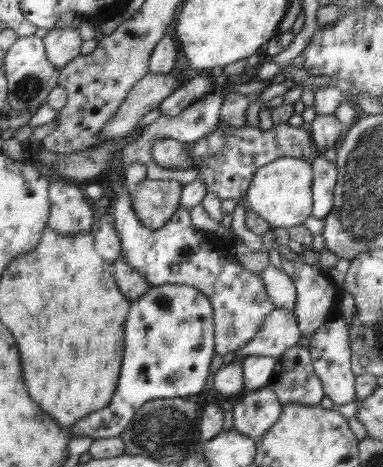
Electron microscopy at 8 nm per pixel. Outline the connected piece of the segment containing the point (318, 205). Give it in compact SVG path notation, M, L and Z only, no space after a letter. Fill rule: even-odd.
M320 154L313 159L312 169L315 170L313 187L315 208L313 208L313 216L322 220L330 214L334 206L334 188L338 182L339 170L330 160L324 157L324 154Z

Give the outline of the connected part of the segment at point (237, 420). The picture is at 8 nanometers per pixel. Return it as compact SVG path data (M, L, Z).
M268 386L250 391L232 410L233 429L244 436L260 440L276 425L283 410L282 403Z

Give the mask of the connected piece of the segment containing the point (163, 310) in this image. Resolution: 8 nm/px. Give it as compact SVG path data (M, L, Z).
M163 284L150 286L149 291L141 296L129 307L125 328L124 368L120 368L119 384L116 388L116 400L112 400L112 408L98 410L96 414L88 416L86 420L76 420L76 428L72 428L73 437L89 437L94 440L108 439L122 436L124 429L132 424L138 410L155 399L184 399L190 395L199 395L206 384L208 368L214 358L215 341L215 309L210 298L204 296L198 288L193 286L180 286L176 284Z

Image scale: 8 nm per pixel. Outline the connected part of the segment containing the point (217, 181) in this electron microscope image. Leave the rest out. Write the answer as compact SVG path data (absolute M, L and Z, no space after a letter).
M221 118L217 127L206 136L187 143L187 153L191 156L192 169L198 170L198 180L204 183L206 193L213 192L221 201L228 198L240 199L250 190L255 173L266 164L283 156L308 159L312 154L312 142L306 130L289 123L274 125L268 130L259 126L229 125Z

